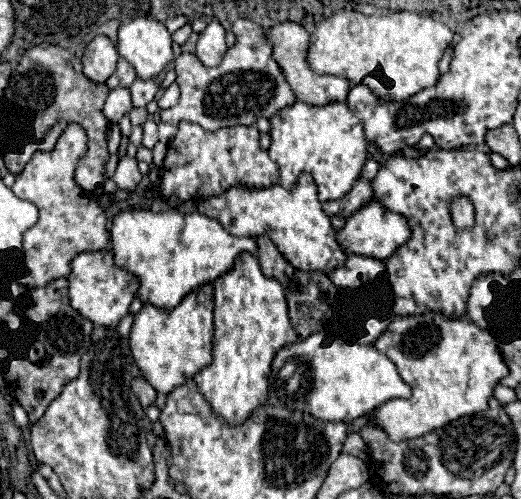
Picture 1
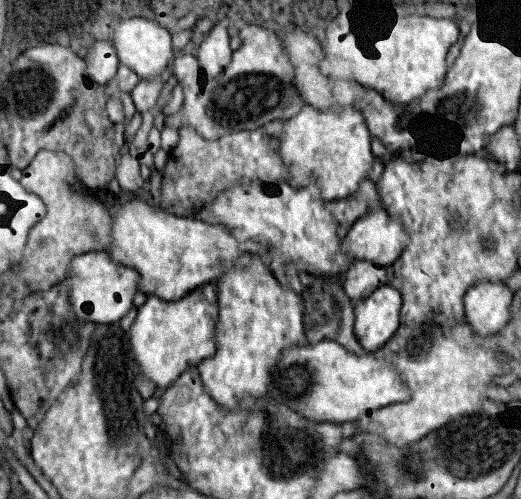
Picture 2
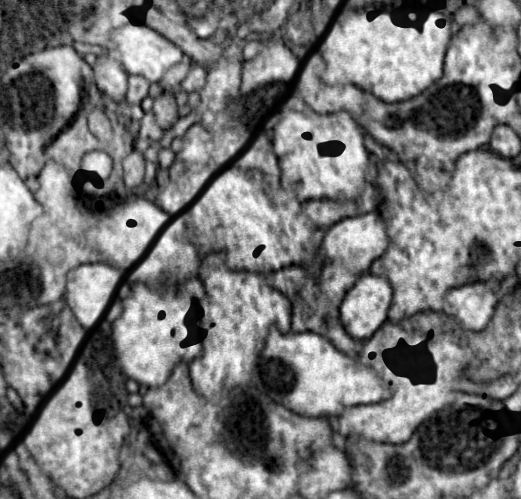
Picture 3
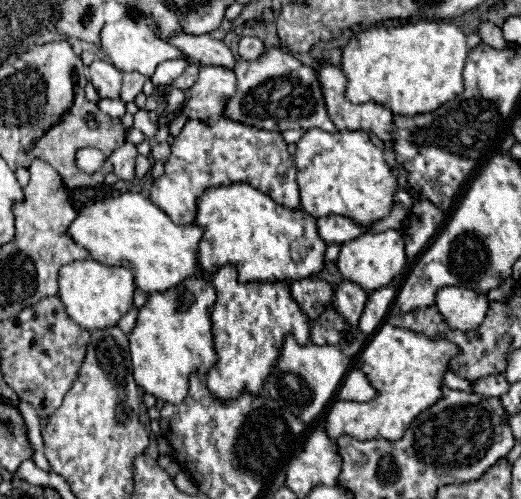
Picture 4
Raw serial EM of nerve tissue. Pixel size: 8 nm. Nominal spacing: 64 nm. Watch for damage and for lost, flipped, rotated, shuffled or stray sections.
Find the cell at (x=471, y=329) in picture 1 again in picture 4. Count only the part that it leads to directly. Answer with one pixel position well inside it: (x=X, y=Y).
(x=407, y=369)

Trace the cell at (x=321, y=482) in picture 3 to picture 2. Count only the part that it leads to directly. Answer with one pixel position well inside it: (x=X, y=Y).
(x=344, y=473)

